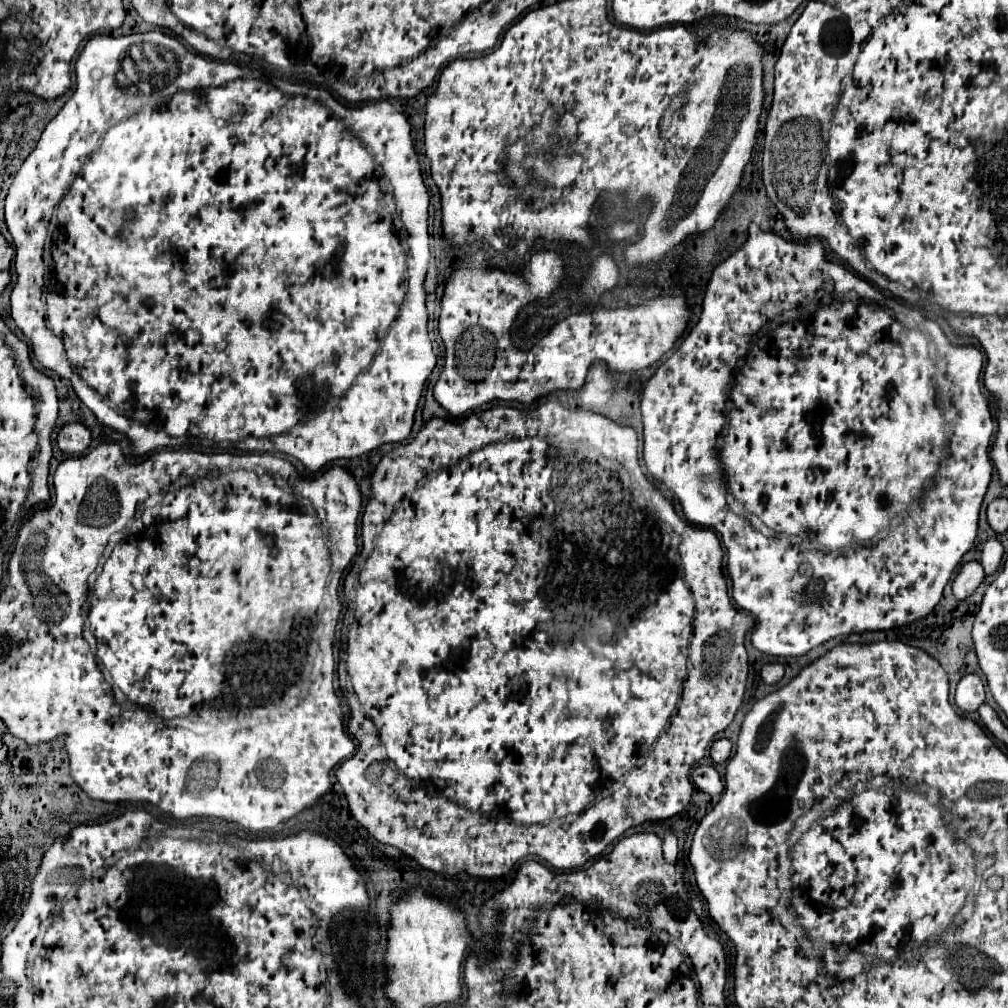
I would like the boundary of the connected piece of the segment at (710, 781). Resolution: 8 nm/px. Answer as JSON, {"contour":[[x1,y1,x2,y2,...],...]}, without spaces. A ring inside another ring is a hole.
{"contour":[[696,766,692,772,692,780,706,794,720,794,724,790,720,774,712,766]]}

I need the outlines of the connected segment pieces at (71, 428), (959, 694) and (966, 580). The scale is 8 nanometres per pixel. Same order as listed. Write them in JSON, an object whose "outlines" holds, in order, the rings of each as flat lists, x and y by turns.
{"outlines":[[[68,422,58,432,58,446,70,454,84,452,92,441,91,431,80,422]],[[966,674,956,686,956,706,964,712,974,712,984,702,984,684,978,674]],[[966,562,962,564,962,568,958,570,958,576,952,584,952,590,954,590,954,596,958,602,964,602,966,598,970,598,974,594,974,590,982,584,984,580,984,570,978,562]]]}

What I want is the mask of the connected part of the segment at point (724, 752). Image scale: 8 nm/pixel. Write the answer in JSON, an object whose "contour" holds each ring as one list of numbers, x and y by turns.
{"contour":[[720,738,712,744,710,748,710,758,718,764,718,762,724,762,728,756,730,756,730,750,732,750,732,742,728,738]]}

